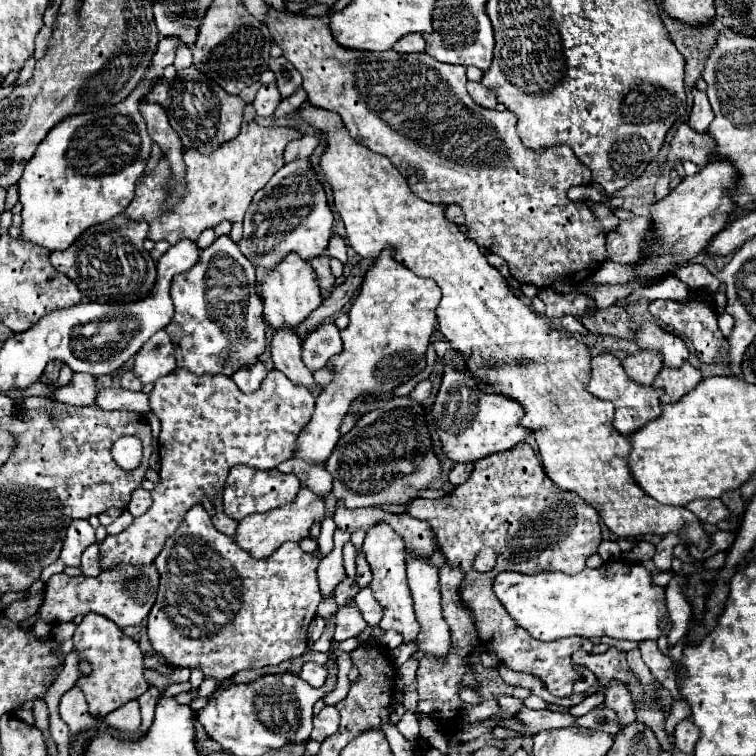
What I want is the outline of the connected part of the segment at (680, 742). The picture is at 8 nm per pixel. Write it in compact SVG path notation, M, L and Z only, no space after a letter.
M690 718L678 722L676 730L674 730L674 744L680 752L686 752L686 754L692 754L694 752L694 744L696 744L696 738L700 738L700 730L696 728L696 724L692 724Z

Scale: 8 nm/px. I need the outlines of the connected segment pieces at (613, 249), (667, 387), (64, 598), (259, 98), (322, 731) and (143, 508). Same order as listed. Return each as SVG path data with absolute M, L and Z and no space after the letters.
M650 218L622 220L612 232L606 234L610 260L620 264L636 264L644 258L644 240L650 236Z
M682 364L680 368L662 368L654 380L654 388L662 388L666 400L680 400L702 380L702 374L692 364Z
M116 564L116 568L102 570L96 578L90 576L66 576L54 574L48 580L48 598L38 610L38 618L48 620L50 624L70 622L80 614L100 614L118 624L120 628L132 628L140 624L152 610L158 592L158 570L152 564L144 568L134 568L130 564Z
M264 84L264 86L260 86L260 90L256 94L254 110L258 116L272 116L274 110L278 108L280 100L282 100L282 94L276 88L276 84Z
M324 706L318 714L314 714L314 730L312 740L326 740L338 728L338 710L334 706Z
M138 488L138 490L132 492L132 500L128 504L128 512L132 516L142 516L144 512L148 512L150 506L152 506L152 498L150 498L150 492L148 490Z

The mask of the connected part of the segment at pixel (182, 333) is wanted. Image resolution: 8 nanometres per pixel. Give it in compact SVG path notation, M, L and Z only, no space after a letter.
M220 236L210 248L200 254L200 260L188 272L184 272L184 276L174 278L172 300L176 312L166 332L176 348L178 368L186 368L194 374L232 376L232 372L250 368L254 362L260 362L260 356L266 350L266 326L262 316L262 300L256 294L254 266L230 236Z

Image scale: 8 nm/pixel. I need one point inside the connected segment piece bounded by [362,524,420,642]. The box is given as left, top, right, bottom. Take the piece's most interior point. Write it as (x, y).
(384, 551)

